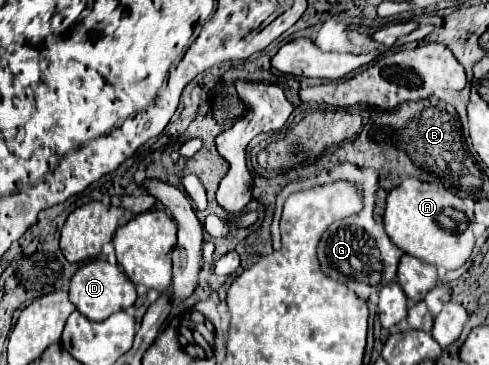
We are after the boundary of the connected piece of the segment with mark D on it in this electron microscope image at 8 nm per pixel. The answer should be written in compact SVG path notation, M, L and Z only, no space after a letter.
M96 258L96 260L90 260L84 266L80 266L76 270L76 274L72 276L70 302L86 318L90 318L94 322L102 322L108 316L112 316L112 314L116 314L120 310L128 310L130 306L134 306L134 302L136 302L136 288L126 278L126 274L122 272L120 266L114 266L114 264L106 262L106 260Z

